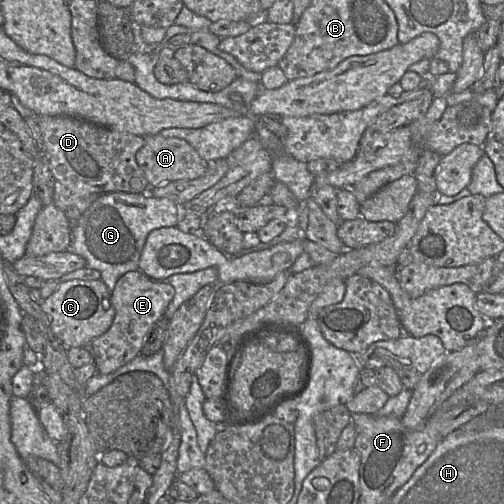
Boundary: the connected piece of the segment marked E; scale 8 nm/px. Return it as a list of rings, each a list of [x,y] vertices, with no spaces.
[[[140,270],[129,271],[118,279],[111,291],[111,302],[115,309],[113,323],[88,346],[97,372],[104,375],[114,373],[141,355],[146,335],[165,314],[174,294],[175,289],[171,284],[153,280]]]

